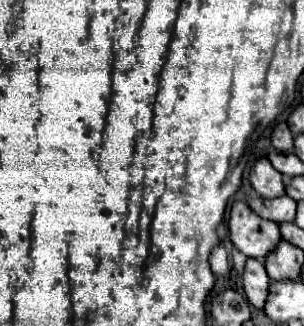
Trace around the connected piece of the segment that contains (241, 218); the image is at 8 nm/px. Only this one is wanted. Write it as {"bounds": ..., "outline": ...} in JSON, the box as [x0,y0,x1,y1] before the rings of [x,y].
{"bounds":[228,202,280,260],"outline":[[[234,202],[230,210],[228,228],[234,246],[240,252],[244,252],[248,258],[264,260],[264,256],[274,252],[280,242],[278,224],[262,220],[244,202]]]}

